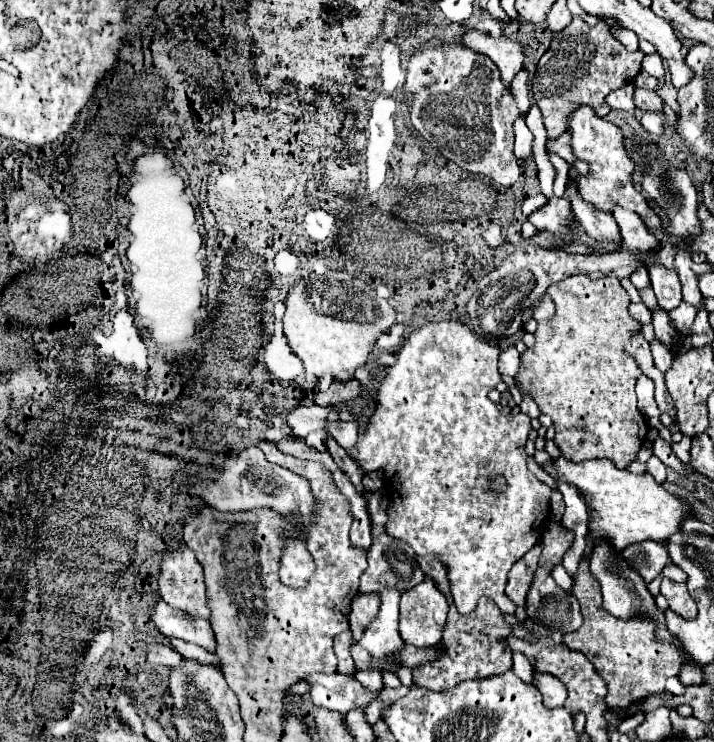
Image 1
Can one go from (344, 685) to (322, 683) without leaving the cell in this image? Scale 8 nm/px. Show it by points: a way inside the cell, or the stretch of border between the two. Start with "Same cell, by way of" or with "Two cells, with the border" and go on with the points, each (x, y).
Same cell, by way of (333, 683)

